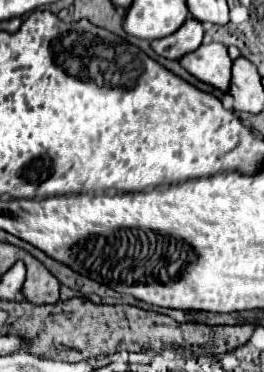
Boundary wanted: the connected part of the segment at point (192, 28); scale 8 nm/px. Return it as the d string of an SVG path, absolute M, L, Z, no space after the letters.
M186 19L186 23L174 35L168 35L166 39L158 39L150 45L160 57L178 61L180 57L196 51L202 45L202 37L204 37L202 25L196 19Z

